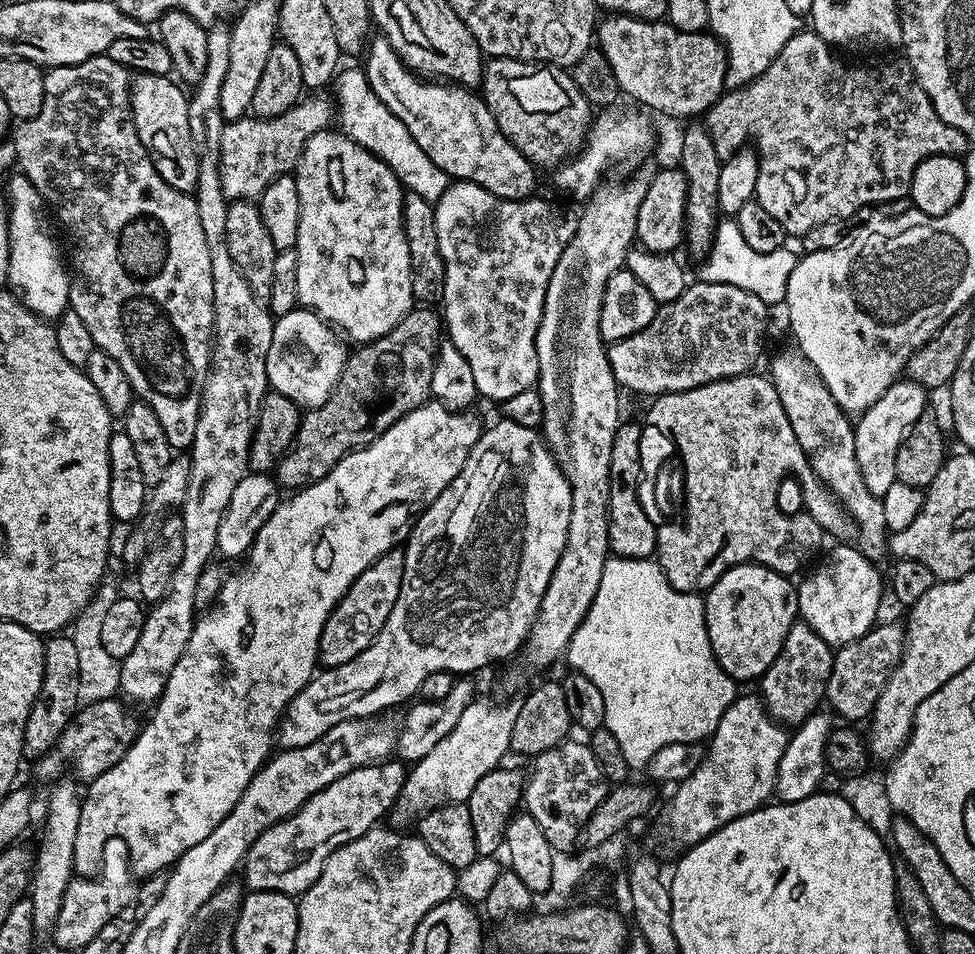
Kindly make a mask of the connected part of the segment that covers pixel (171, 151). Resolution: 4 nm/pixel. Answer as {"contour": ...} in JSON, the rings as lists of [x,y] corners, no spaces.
{"contour":[[[139,73],[130,84],[132,121],[142,146],[151,154],[158,174],[162,174],[164,181],[174,186],[174,190],[192,194],[198,182],[198,158],[190,134],[188,96],[183,90],[172,76]]]}

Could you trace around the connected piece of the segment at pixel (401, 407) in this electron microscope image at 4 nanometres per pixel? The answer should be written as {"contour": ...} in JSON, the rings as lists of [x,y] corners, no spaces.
{"contour":[[[416,306],[406,313],[402,322],[382,338],[371,344],[362,344],[349,355],[342,374],[326,402],[320,408],[309,408],[303,413],[296,443],[280,457],[274,468],[276,483],[284,490],[299,490],[326,478],[330,470],[341,458],[357,448],[365,448],[370,442],[379,438],[394,422],[398,422],[410,410],[421,408],[429,403],[430,374],[434,374],[436,353],[442,343],[442,316],[439,311],[428,306]]]}

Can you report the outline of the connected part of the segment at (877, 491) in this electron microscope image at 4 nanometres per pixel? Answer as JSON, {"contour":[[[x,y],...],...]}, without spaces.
{"contour":[[[901,378],[895,384],[889,386],[886,394],[874,402],[864,412],[859,413],[854,427],[854,454],[858,458],[858,470],[862,474],[862,482],[866,482],[870,494],[881,498],[894,486],[896,471],[894,470],[894,458],[898,458],[898,446],[902,446],[904,436],[914,422],[929,407],[928,396],[929,389],[923,388],[918,382]]]}

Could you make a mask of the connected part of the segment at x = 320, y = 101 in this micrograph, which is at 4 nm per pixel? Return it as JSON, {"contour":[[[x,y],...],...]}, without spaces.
{"contour":[[[316,94],[313,100],[309,98],[301,99],[286,114],[275,116],[274,118],[260,119],[259,116],[241,116],[238,120],[229,120],[222,130],[222,142],[220,143],[220,173],[222,174],[222,190],[226,194],[229,202],[234,200],[259,201],[261,194],[280,176],[289,175],[295,169],[300,160],[302,150],[306,146],[308,137],[316,132],[323,132],[329,127],[328,124],[334,120],[334,104],[328,100],[324,94]]]}

